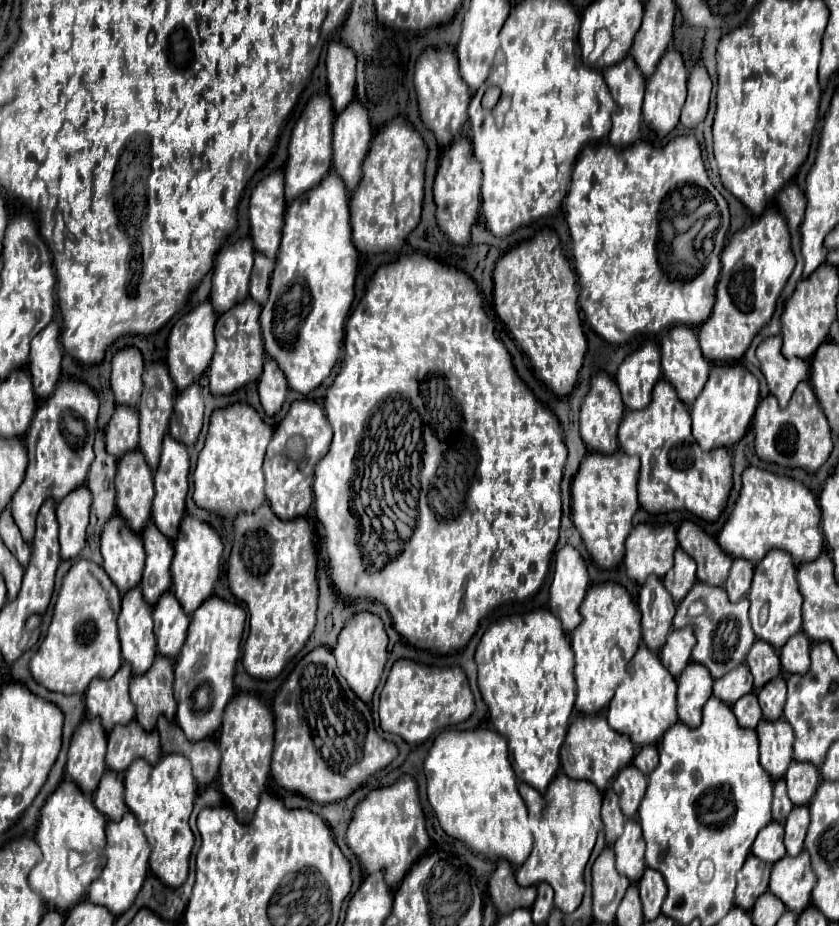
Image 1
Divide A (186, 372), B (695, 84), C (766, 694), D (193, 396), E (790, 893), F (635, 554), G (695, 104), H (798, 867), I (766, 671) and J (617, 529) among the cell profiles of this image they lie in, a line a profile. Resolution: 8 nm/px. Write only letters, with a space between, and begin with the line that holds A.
A
B G
C
D
E H
F
I
J

